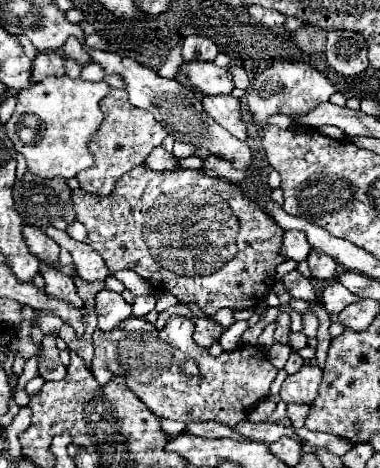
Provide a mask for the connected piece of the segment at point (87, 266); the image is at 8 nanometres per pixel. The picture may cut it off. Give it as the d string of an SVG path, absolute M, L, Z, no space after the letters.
M53 226L45 228L43 230L49 238L53 238L61 248L69 250L71 256L73 256L73 264L77 268L77 274L83 278L83 280L103 280L109 276L107 272L107 266L105 262L101 260L101 256L89 246L89 244L83 244L83 242L77 242L73 238L67 236L65 230L57 230Z

